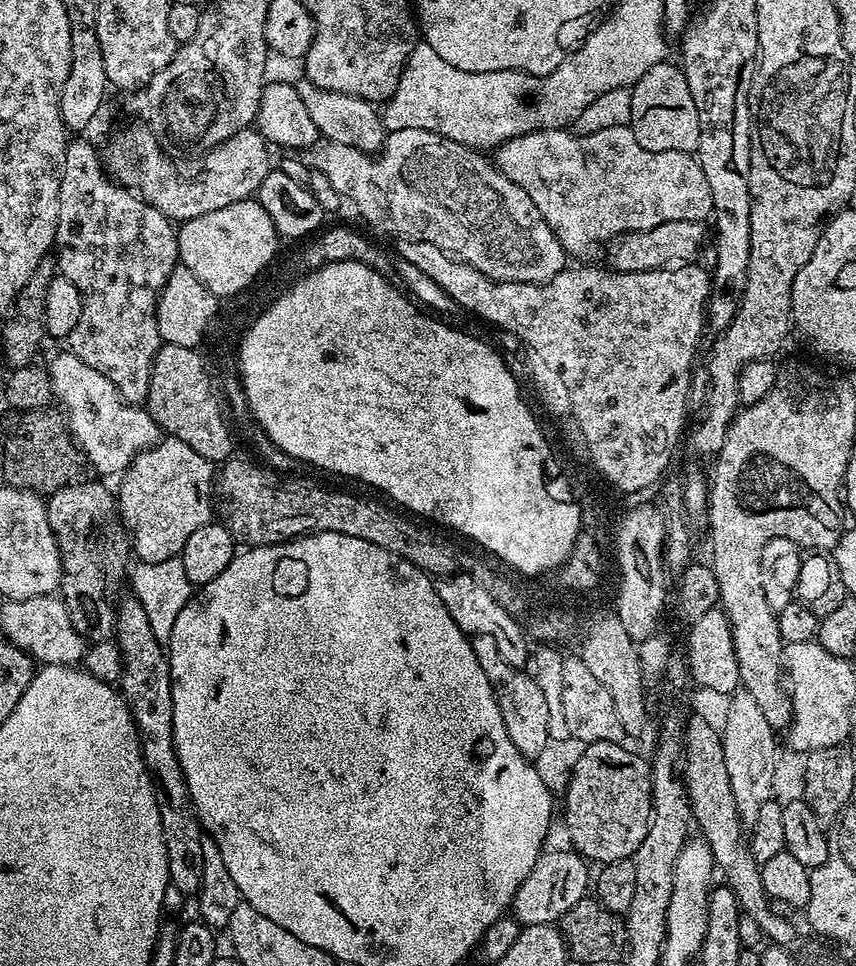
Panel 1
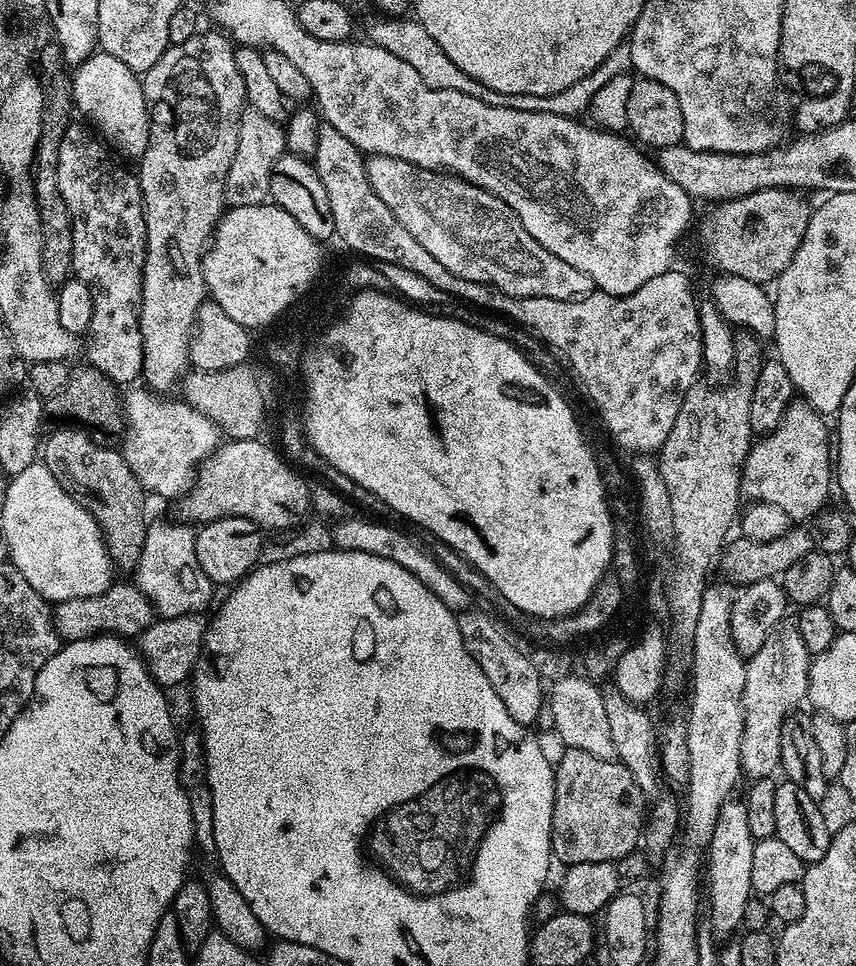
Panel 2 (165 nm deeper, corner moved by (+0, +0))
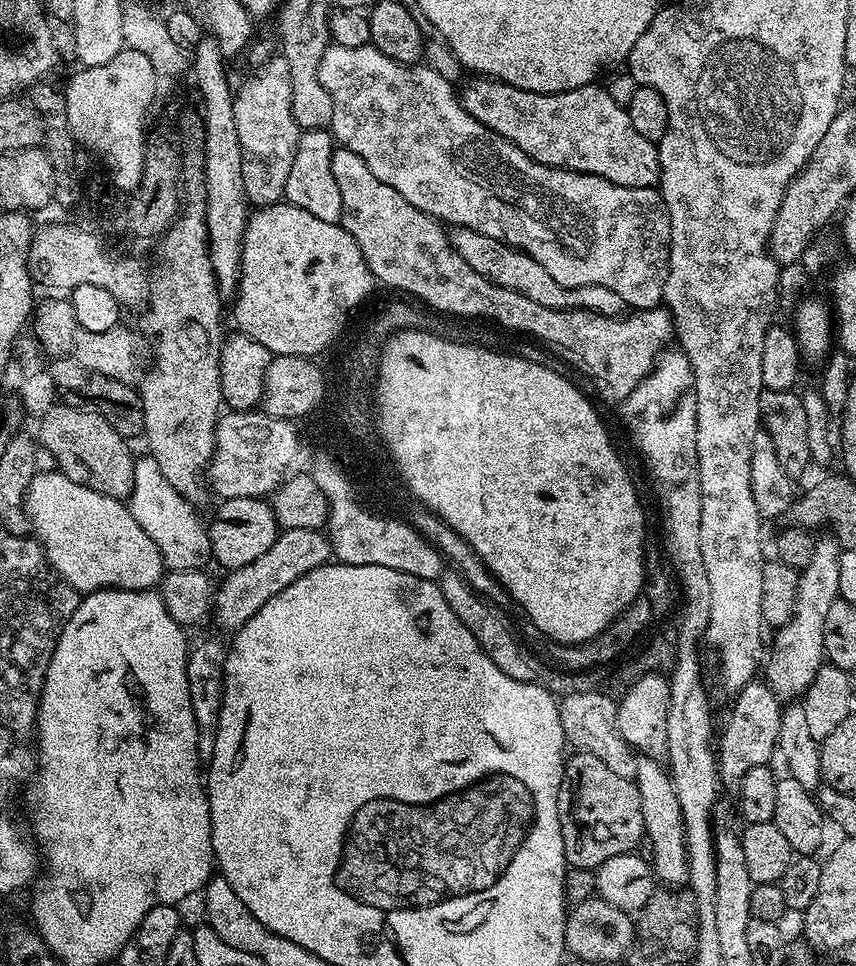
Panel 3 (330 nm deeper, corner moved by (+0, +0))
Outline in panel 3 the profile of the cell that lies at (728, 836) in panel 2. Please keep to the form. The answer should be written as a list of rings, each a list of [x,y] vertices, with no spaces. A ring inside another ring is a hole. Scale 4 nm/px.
[[[755,679],[735,693],[734,700],[732,713],[724,724],[724,733],[718,736],[718,769],[721,785],[724,786],[740,785],[746,770],[754,770],[754,766],[759,764],[768,764],[771,756],[775,757],[778,752],[776,743],[782,704],[776,693],[767,683]]]

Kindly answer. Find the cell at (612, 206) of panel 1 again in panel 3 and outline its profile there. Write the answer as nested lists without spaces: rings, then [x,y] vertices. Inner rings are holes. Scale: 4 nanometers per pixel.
[[[329,43],[326,54],[322,54],[322,62],[318,66],[318,82],[326,86],[326,94],[330,94],[330,102],[334,102],[334,118],[330,129],[333,137],[343,147],[354,150],[366,166],[370,166],[370,174],[378,178],[378,182],[386,182],[386,186],[394,186],[410,206],[418,206],[426,214],[433,216],[448,226],[458,228],[469,228],[478,234],[486,234],[495,240],[502,240],[512,248],[519,248],[530,258],[542,266],[554,278],[554,282],[562,282],[562,286],[567,288],[577,288],[578,286],[607,286],[610,290],[615,290],[624,299],[625,305],[632,310],[643,310],[645,308],[655,308],[664,299],[664,283],[668,273],[668,263],[670,262],[670,218],[664,205],[659,191],[656,188],[631,188],[630,186],[618,186],[601,176],[586,174],[585,172],[575,172],[569,168],[551,168],[542,162],[534,162],[514,142],[502,138],[494,130],[482,126],[478,118],[474,118],[463,104],[460,102],[457,89],[452,80],[442,78],[442,74],[435,72],[431,66],[413,66],[394,62],[394,58],[386,58],[382,50],[373,48],[371,43],[366,46],[338,46]]]

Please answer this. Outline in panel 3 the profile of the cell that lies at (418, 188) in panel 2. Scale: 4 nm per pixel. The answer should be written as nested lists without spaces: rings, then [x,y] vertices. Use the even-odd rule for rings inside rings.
[[[453,227],[450,235],[453,248],[458,254],[462,254],[462,258],[466,258],[466,262],[470,262],[470,266],[474,266],[474,270],[478,270],[478,274],[482,274],[498,286],[520,292],[526,298],[530,298],[530,302],[538,302],[538,306],[550,306],[554,310],[581,308],[607,316],[625,315],[624,299],[607,286],[567,288],[562,286],[562,282],[554,282],[554,278],[550,278],[546,266],[542,266],[519,248],[512,248],[502,240],[495,240],[486,234],[478,234],[469,228]]]

